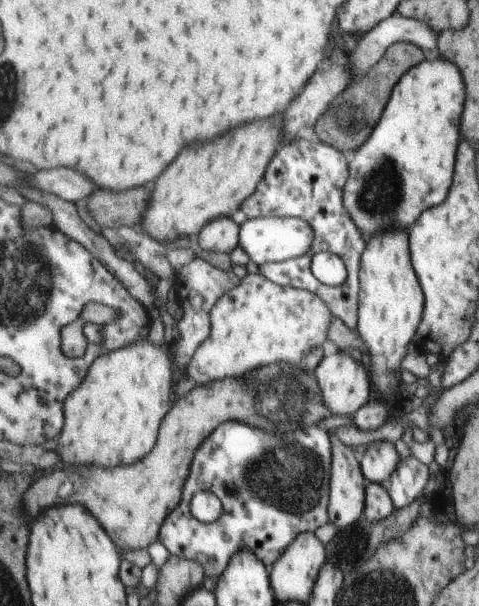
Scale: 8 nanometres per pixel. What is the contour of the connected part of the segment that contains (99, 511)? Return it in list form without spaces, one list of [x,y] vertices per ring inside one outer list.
[[[287,362],[251,370],[243,379],[229,378],[205,386],[196,385],[173,404],[172,411],[161,424],[156,447],[143,460],[113,470],[91,464],[65,467],[65,470],[63,466],[55,468],[52,474],[38,479],[25,492],[23,506],[37,516],[53,504],[85,504],[125,552],[148,549],[158,540],[165,519],[180,506],[197,451],[221,424],[239,419],[255,426],[261,424],[261,430],[266,432],[286,432],[319,424],[332,416],[321,398],[321,386],[315,373]]]

